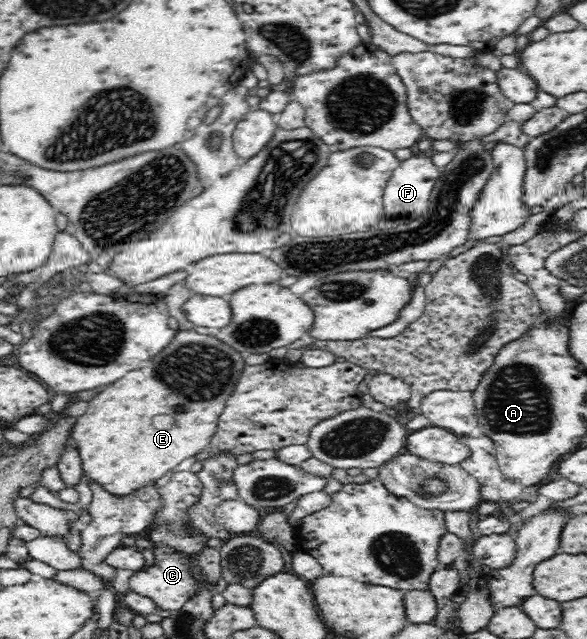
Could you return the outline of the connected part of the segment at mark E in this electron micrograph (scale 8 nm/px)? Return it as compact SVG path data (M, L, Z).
M182 329L182 331L178 330L175 333L168 347L166 347L162 353L158 353L156 357L152 357L152 359L146 363L146 367L136 369L136 371L130 371L126 377L118 379L116 383L102 387L98 395L94 394L94 397L87 401L88 411L86 411L82 417L78 417L78 419L75 420L72 433L70 433L70 441L68 441L68 444L74 442L76 448L80 448L82 467L84 468L83 473L88 478L88 481L98 480L104 488L108 488L110 492L114 492L114 494L118 496L128 495L130 492L147 483L165 480L170 474L170 471L177 465L180 465L184 459L198 455L198 452L201 452L210 443L213 435L218 431L218 421L224 411L226 399L232 395L241 373L246 366L244 358L245 356L242 355L242 352L222 342L222 340L216 337L213 331L208 335L201 335L193 329Z

